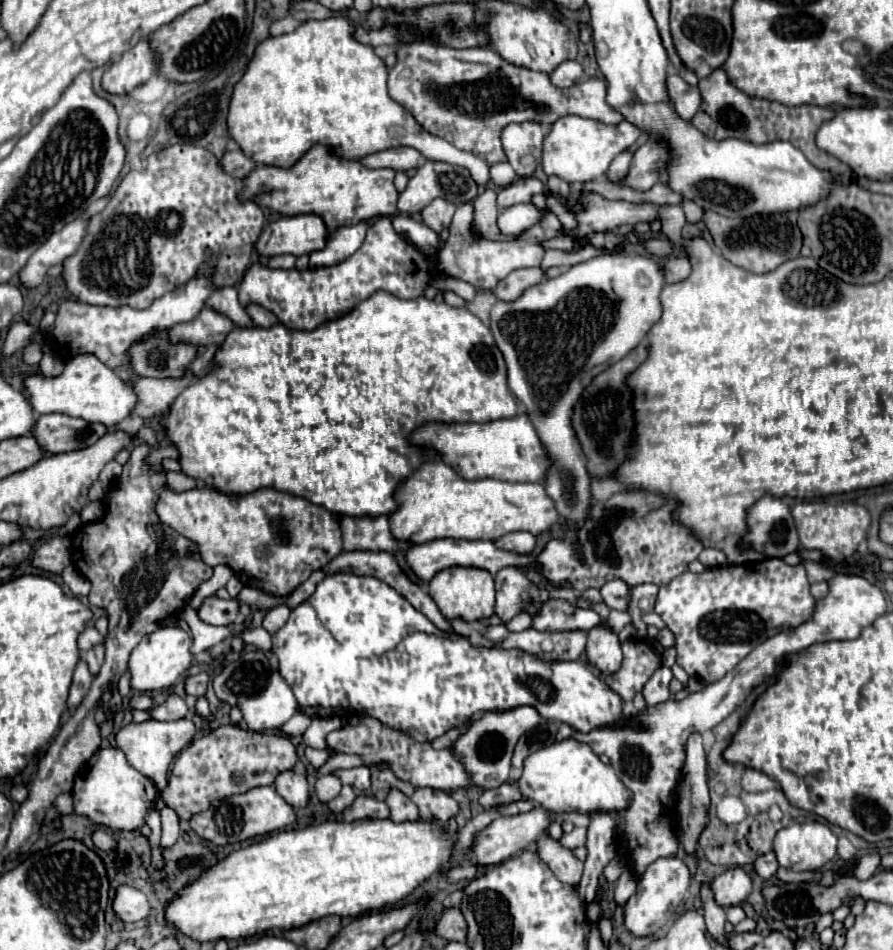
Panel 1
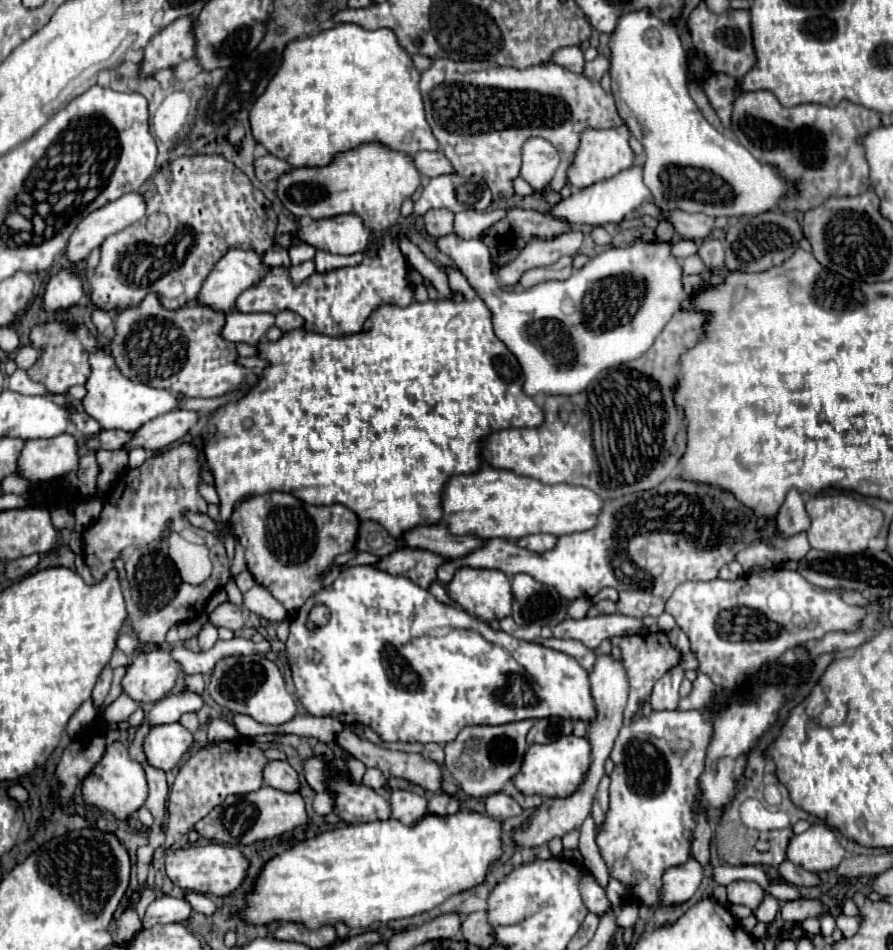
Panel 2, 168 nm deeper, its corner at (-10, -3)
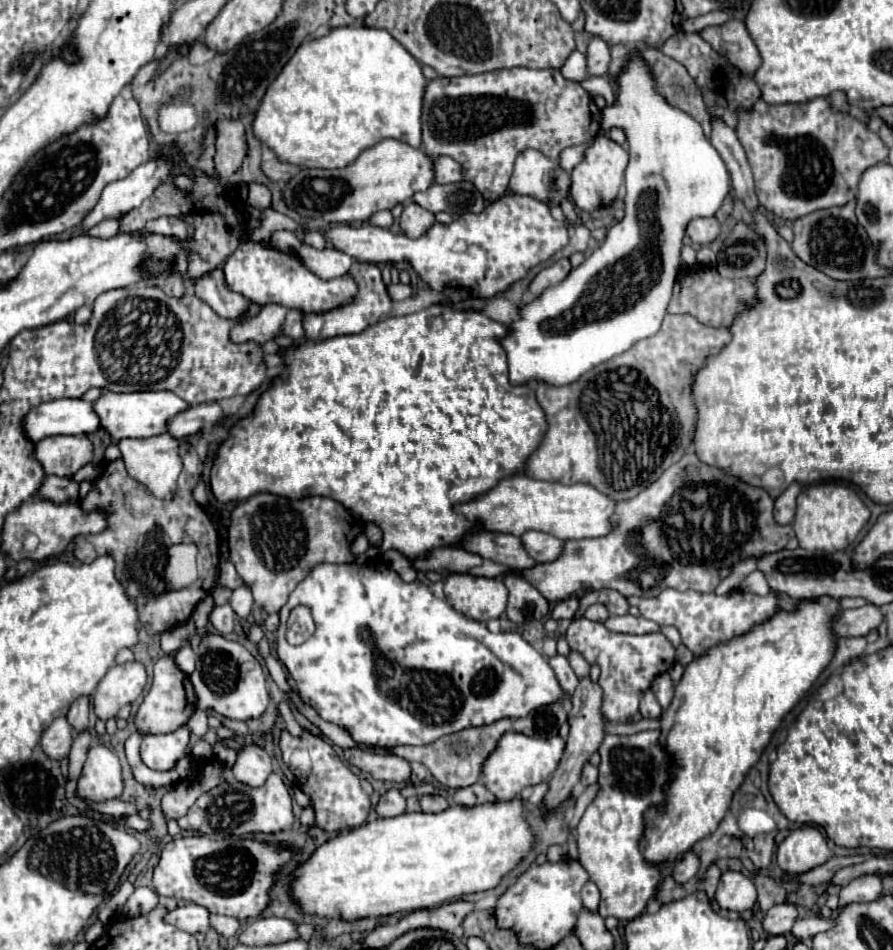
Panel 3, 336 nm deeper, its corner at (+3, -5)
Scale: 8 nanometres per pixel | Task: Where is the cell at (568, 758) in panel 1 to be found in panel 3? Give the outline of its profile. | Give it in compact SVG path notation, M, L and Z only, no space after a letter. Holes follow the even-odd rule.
M509 731L499 739L497 749L485 761L483 783L499 801L511 801L519 797L519 793L525 787L547 781L557 769L557 763L561 761L563 751L565 751L565 739L561 739L559 735L527 737L527 735Z

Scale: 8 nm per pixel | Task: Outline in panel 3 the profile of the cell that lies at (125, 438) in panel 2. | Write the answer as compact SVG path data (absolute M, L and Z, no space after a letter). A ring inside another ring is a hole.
M155 435L155 437L145 437L145 439L121 439L117 441L119 451L123 453L125 467L133 479L143 483L155 497L169 499L175 493L177 487L177 477L183 469L181 457L179 457L179 441L173 439L171 435Z

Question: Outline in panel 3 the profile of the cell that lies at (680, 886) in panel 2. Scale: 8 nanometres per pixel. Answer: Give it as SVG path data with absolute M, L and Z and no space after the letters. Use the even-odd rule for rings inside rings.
M689 851L681 859L675 861L671 875L673 875L673 879L677 879L677 883L685 885L687 881L691 881L697 875L697 869L699 869L699 857L693 851Z

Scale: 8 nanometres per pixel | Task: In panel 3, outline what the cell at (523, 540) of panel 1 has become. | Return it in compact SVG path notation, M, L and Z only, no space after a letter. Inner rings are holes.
M527 531L521 535L521 543L525 543L525 551L529 551L529 555L533 555L533 559L539 563L555 561L563 549L561 539L555 539L553 535L541 531Z

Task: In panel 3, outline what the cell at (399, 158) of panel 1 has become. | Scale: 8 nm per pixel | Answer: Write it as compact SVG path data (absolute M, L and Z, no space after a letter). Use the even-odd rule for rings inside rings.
M435 157L433 171L435 171L435 183L439 185L461 181L461 165L455 163L451 157Z

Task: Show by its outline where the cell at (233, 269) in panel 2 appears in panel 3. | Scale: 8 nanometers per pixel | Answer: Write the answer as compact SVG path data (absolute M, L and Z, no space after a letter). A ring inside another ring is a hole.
M243 241L233 255L223 265L225 283L231 291L245 295L253 303L267 305L267 303L279 303L289 309L301 309L301 311L329 311L333 307L345 305L353 299L357 293L357 285L349 275L321 281L315 277L307 267L299 261L295 253L283 253L277 249L271 249L267 245L261 245L257 241Z

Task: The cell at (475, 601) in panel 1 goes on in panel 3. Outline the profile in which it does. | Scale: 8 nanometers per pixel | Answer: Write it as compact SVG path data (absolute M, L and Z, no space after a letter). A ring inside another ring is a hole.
M449 575L445 579L445 599L455 611L479 623L485 623L505 611L507 589L501 579Z

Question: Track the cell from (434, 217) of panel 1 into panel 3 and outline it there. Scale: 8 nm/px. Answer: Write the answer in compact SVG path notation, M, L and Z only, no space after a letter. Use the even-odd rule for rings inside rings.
M407 203L401 215L401 231L405 235L409 235L411 239L417 239L421 235L425 235L425 231L429 231L429 227L435 223L435 215L423 207L419 207L417 203Z

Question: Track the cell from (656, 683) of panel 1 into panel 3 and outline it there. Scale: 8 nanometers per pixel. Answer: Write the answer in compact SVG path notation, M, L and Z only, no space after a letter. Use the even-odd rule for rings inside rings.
M647 689L645 693L643 693L643 699L641 699L641 707L639 707L639 711L641 711L641 715L647 719L647 717L659 717L661 715L661 705L657 703L657 697L653 695L653 691L651 689Z

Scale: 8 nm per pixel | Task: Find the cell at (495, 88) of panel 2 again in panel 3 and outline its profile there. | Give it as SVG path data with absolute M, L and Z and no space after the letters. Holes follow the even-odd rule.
M503 69L487 71L479 75L465 75L457 79L437 77L427 81L423 95L423 149L427 155L449 155L461 163L463 179L473 183L485 201L495 201L507 193L509 177L513 171L515 157L525 149L539 149L549 159L557 161L559 153L567 147L589 143L601 129L601 111L593 97L577 83L553 69Z

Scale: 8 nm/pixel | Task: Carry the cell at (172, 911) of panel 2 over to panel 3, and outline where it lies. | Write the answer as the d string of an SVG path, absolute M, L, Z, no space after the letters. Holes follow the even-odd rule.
M185 903L167 911L165 923L173 923L177 929L187 933L205 933L209 929L209 911L201 905Z

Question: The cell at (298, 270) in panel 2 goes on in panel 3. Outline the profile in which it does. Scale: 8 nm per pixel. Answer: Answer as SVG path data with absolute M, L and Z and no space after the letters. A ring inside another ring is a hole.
M269 303L269 305L261 307L259 315L239 321L233 327L229 339L233 339L233 343L247 343L247 341L265 343L281 333L287 311L289 311L287 307L281 307L277 303Z

